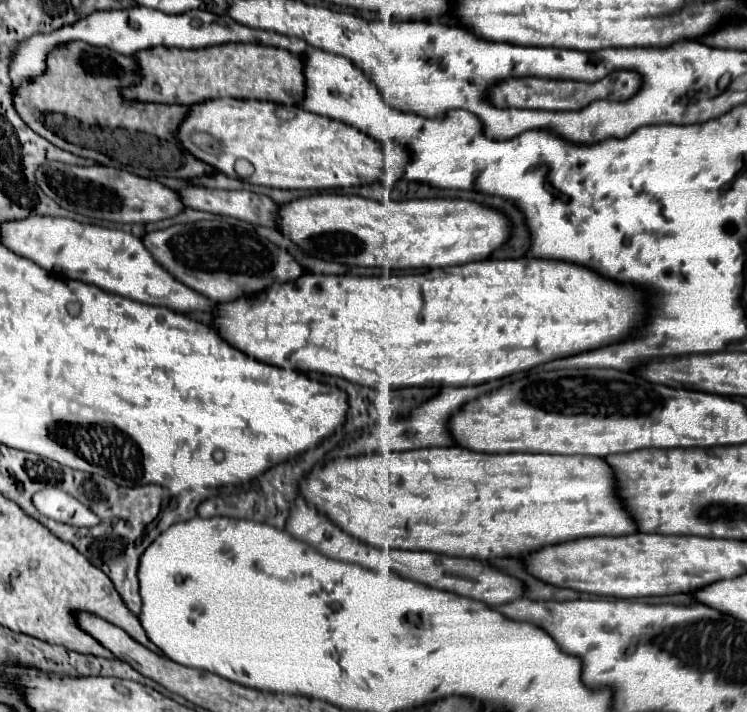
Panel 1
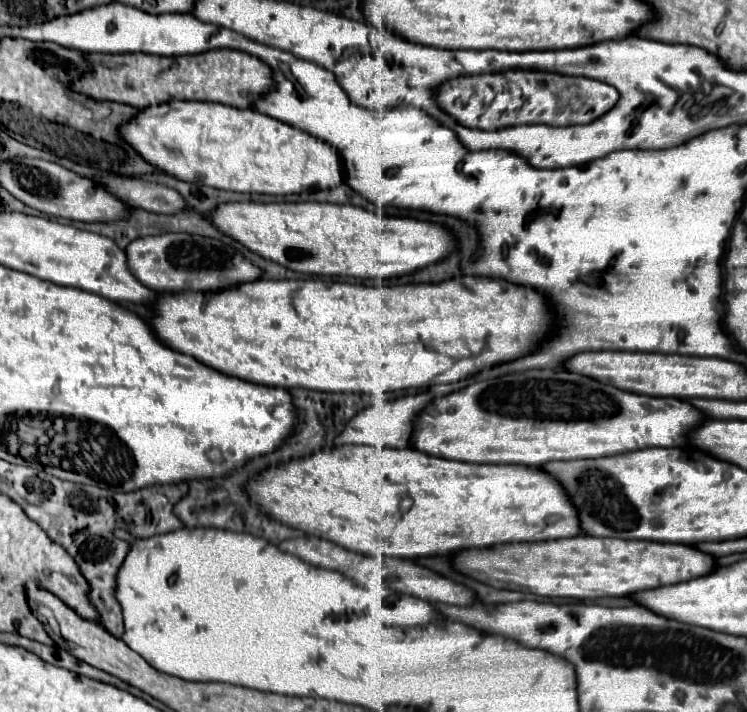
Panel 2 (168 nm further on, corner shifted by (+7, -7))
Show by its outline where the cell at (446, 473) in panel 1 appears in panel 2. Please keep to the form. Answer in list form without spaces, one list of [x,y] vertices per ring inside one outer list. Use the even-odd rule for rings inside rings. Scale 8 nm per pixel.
[[[341,446],[321,450],[301,460],[269,468],[265,474],[249,482],[247,492],[271,518],[305,534],[335,542],[351,552],[369,556],[447,556],[469,548],[585,536],[585,532],[581,532],[581,524],[577,524],[577,508],[569,504],[565,488],[561,488],[551,476],[545,476],[541,468],[519,464],[453,462],[415,448],[393,450],[373,446]],[[403,496],[409,496],[413,502],[407,510],[401,508]]]

